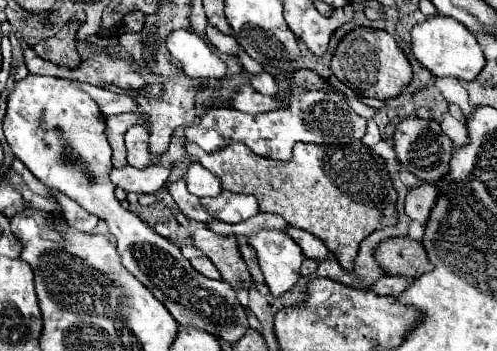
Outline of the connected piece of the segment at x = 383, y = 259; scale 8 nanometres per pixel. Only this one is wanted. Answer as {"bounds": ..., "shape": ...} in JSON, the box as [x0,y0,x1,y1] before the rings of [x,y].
{"bounds":[375,237,433,279],"shape":[[[409,237],[385,239],[375,251],[375,259],[391,275],[415,279],[433,271],[433,263],[429,261],[421,241],[413,241]]]}

